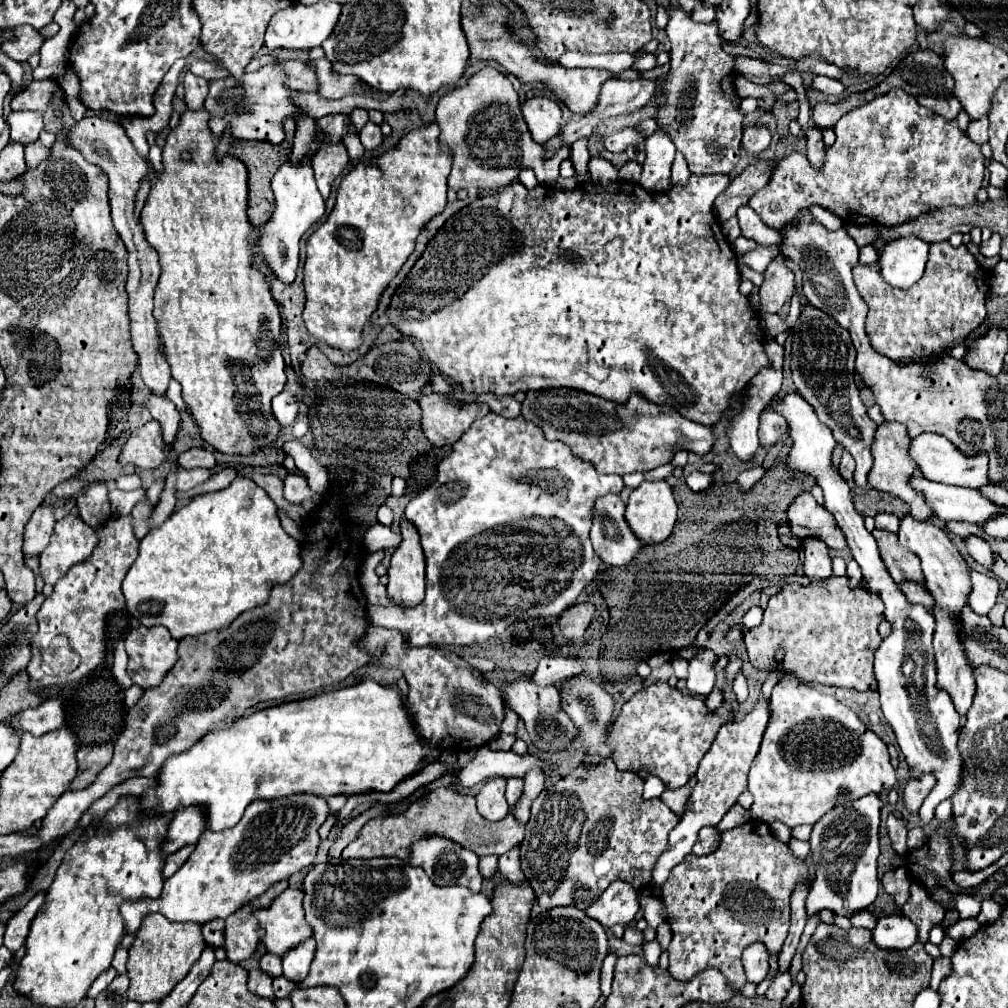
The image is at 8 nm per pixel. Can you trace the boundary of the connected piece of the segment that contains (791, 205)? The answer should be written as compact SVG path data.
M892 89L890 93L880 95L870 103L848 111L834 125L834 131L836 141L824 149L826 159L820 169L810 163L806 153L794 151L779 161L768 187L752 195L748 205L760 215L766 227L778 231L800 211L812 205L822 205L852 225L896 227L924 215L924 207L938 211L948 205L966 207L978 203L976 193L984 179L984 157L980 153L980 145L972 143L968 135L958 129L956 120L948 123L942 116L922 107L906 91Z

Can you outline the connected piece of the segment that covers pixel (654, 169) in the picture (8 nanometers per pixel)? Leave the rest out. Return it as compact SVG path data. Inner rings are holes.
M658 125L654 135L646 139L646 161L640 177L640 185L644 185L646 191L664 191L664 187L668 187L674 153L676 147L670 133Z

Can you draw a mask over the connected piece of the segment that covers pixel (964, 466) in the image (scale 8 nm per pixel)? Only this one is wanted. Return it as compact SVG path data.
M922 433L916 439L910 441L908 453L912 461L918 465L922 475L930 481L946 483L946 485L962 485L962 487L982 487L988 485L988 457L986 455L976 455L976 457L966 457L956 451L956 447L944 439L942 435L936 433Z

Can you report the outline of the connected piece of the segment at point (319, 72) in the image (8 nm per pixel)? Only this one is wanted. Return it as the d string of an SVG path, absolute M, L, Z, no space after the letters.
M328 59L306 61L306 67L310 67L316 73L316 83L318 83L318 91L316 93L320 97L342 99L344 95L350 95L350 93L366 93L364 89L358 87L358 81L360 81L358 77L336 73Z

